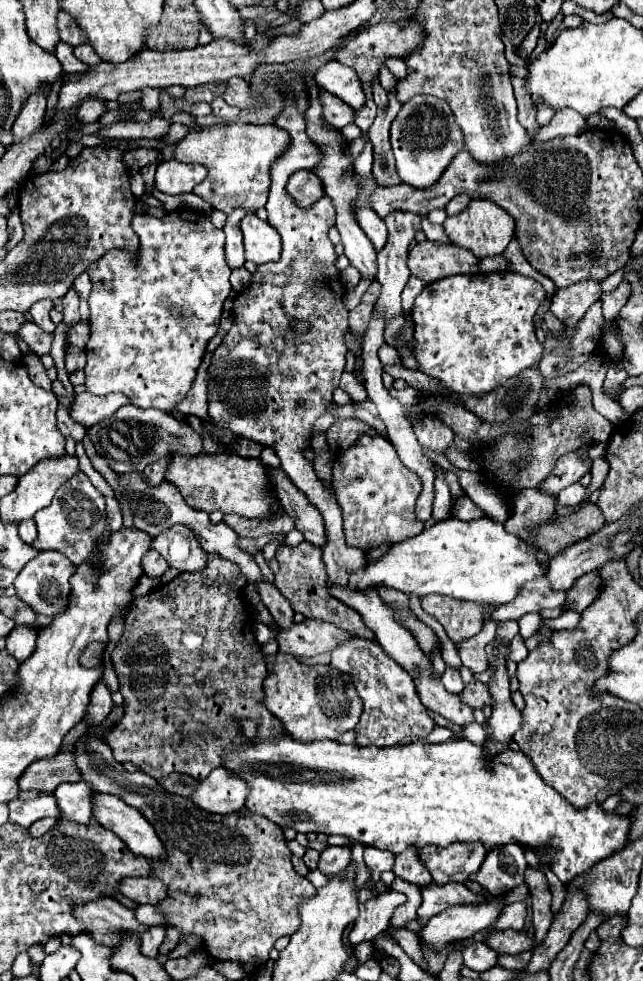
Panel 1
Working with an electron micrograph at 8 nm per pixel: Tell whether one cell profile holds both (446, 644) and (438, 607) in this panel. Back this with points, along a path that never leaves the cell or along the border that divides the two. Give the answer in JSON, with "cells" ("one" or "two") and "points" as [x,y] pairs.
{"cells":"two","points":[[421,599],[424,612],[433,616],[442,624],[446,634],[448,634],[450,640],[457,647]]}

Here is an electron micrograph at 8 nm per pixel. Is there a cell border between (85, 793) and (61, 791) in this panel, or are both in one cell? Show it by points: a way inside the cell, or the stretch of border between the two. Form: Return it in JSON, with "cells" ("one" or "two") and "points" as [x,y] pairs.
{"cells":"one","points":[[73,793]]}

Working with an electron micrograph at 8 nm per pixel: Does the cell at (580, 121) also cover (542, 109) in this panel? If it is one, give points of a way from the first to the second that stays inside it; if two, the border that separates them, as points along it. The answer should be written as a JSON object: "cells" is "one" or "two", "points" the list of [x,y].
{"cells":"two","points":[[539,127],[542,128],[542,126],[547,126],[548,124],[550,124],[550,120],[552,120],[552,118],[556,115],[556,111]]}

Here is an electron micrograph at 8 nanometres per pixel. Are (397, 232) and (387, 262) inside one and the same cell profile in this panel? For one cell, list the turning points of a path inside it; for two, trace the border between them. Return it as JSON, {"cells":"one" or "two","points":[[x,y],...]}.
{"cells":"one","points":[[396,249]]}

